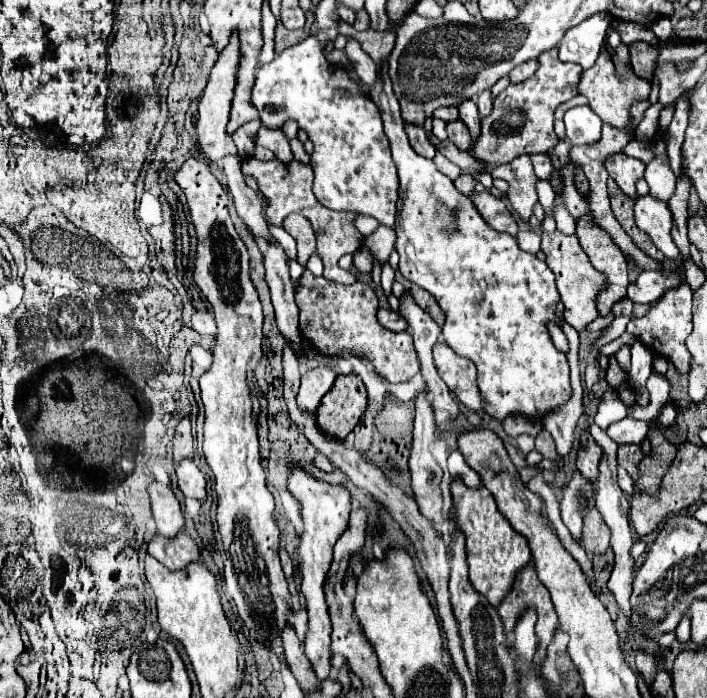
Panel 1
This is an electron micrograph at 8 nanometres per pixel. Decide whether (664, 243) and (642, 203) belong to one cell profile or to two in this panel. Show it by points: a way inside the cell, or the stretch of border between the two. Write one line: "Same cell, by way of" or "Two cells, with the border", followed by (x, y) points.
Same cell, by way of (665, 223)

